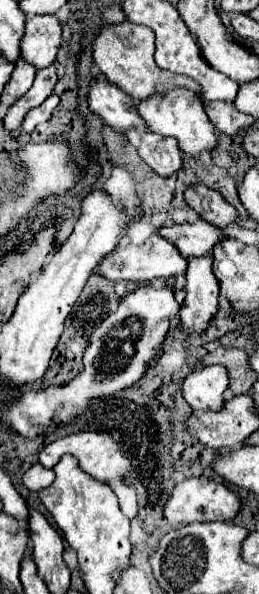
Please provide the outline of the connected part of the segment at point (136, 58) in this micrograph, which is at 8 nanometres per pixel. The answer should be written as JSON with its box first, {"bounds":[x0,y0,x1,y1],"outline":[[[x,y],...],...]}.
{"bounds":[93,23,199,99],"outline":[[[111,23],[111,25],[101,25],[93,39],[93,61],[101,69],[101,73],[115,85],[119,85],[127,95],[145,99],[149,95],[169,91],[171,87],[189,87],[199,93],[197,83],[185,75],[175,75],[169,71],[161,71],[153,59],[153,31],[147,27],[137,27],[133,23]]]}

